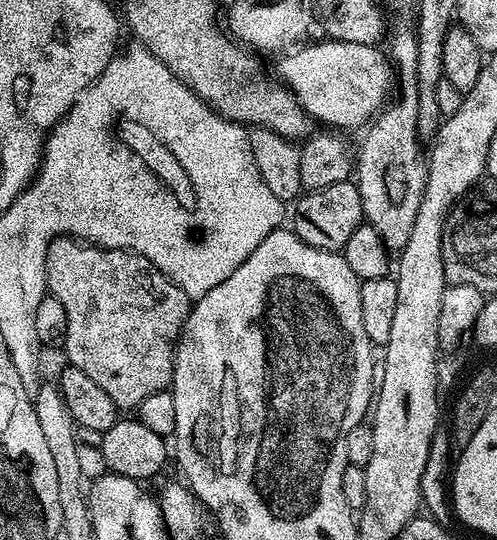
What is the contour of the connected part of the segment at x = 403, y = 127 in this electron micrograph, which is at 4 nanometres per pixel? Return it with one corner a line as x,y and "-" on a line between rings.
408,24
398,26
393,33
391,30
386,41
386,53
398,78
400,98
393,105
385,104
363,130
364,142
360,145
360,153
358,149
354,157
354,180
362,195
364,221
382,235
389,251
399,251
406,247
410,231
414,231
414,217
418,215
428,182
428,163
425,150
420,150
422,138
418,131
418,43
415,28

